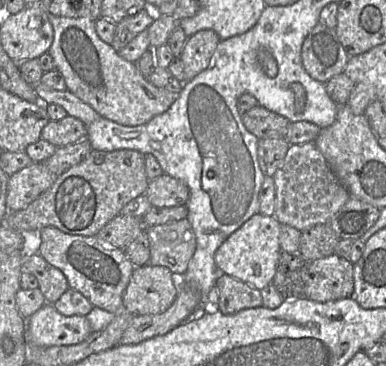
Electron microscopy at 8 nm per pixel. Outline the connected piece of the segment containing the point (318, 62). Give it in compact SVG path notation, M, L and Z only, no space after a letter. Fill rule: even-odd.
M317 23L311 30L301 49L305 71L321 83L343 73L349 58L335 29L321 23Z

